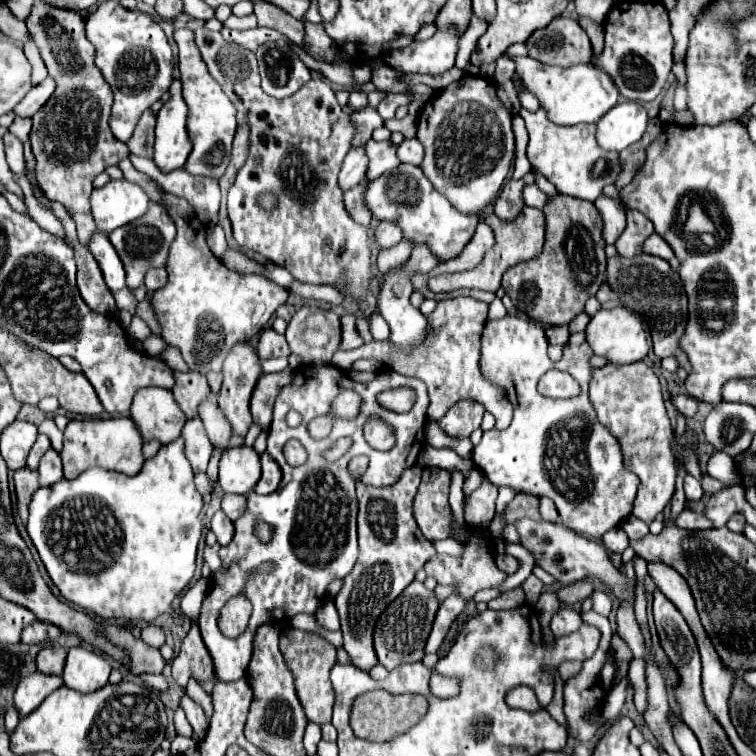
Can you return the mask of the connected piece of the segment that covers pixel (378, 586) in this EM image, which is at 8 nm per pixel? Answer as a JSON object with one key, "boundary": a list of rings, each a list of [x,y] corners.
{"boundary":[[[420,466],[404,470],[400,480],[388,488],[364,486],[358,482],[358,562],[344,578],[342,590],[336,596],[336,608],[342,622],[344,650],[350,654],[352,664],[360,670],[370,670],[378,658],[372,646],[372,630],[384,608],[414,580],[416,572],[436,554],[430,540],[420,534],[412,516],[412,500],[420,484]]]}

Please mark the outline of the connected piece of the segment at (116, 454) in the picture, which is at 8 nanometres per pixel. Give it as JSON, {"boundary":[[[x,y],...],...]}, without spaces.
{"boundary":[[[130,418],[72,420],[64,430],[64,448],[60,452],[64,464],[64,478],[72,480],[92,466],[122,472],[126,476],[136,476],[144,464],[142,444],[142,436]]]}

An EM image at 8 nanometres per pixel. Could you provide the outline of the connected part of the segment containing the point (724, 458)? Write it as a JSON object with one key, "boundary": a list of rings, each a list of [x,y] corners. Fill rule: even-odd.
{"boundary":[[[714,452],[710,454],[708,458],[708,464],[706,464],[706,472],[710,476],[714,476],[716,480],[722,480],[726,484],[738,480],[738,474],[734,470],[734,464],[732,464],[732,458],[724,452]]]}

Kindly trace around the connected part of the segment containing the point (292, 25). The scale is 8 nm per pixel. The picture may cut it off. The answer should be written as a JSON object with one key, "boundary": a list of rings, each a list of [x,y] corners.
{"boundary":[[[256,2],[254,14],[258,18],[258,26],[274,28],[274,30],[282,32],[284,36],[288,36],[290,40],[294,40],[298,46],[302,46],[304,24],[300,20],[292,18],[290,14],[286,14],[284,10],[280,10],[278,6],[272,6],[268,2]]]}

